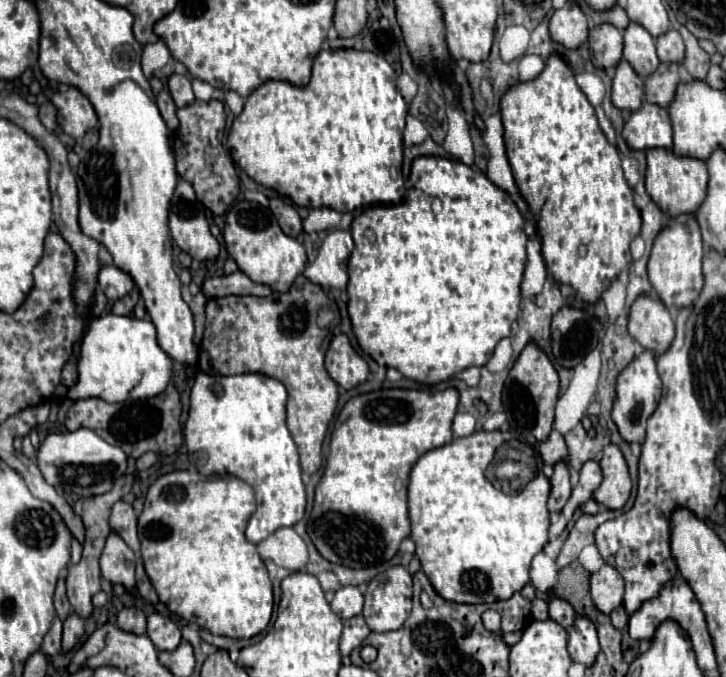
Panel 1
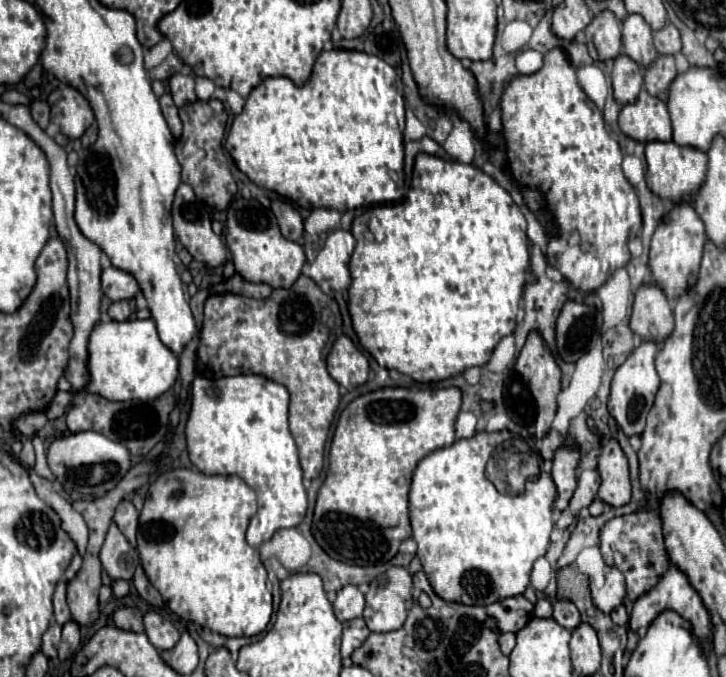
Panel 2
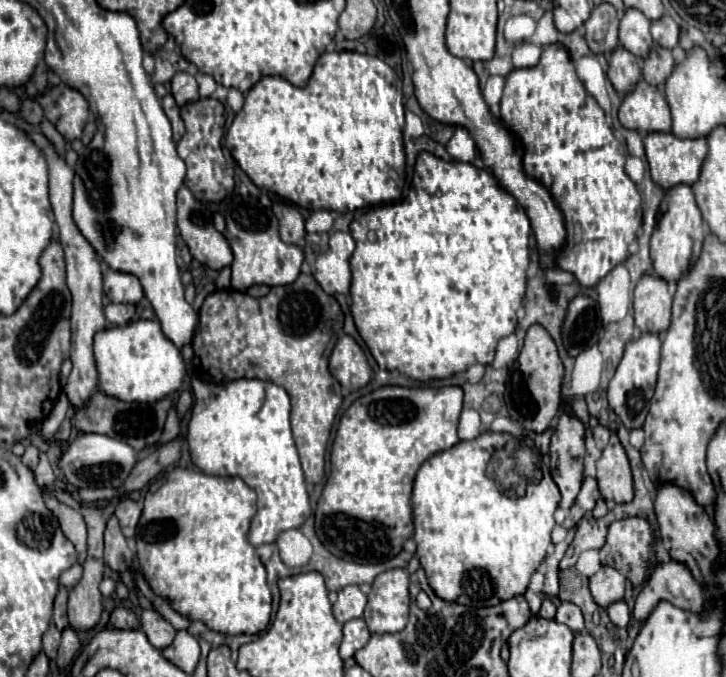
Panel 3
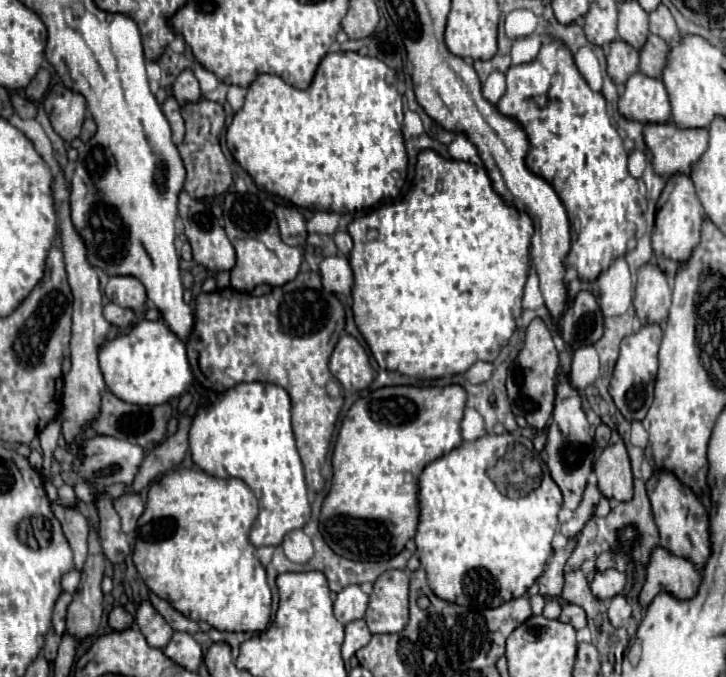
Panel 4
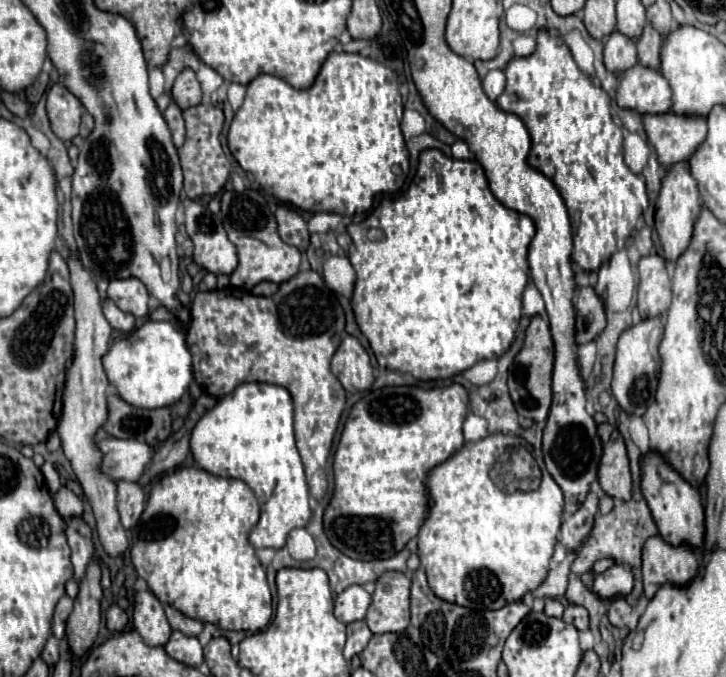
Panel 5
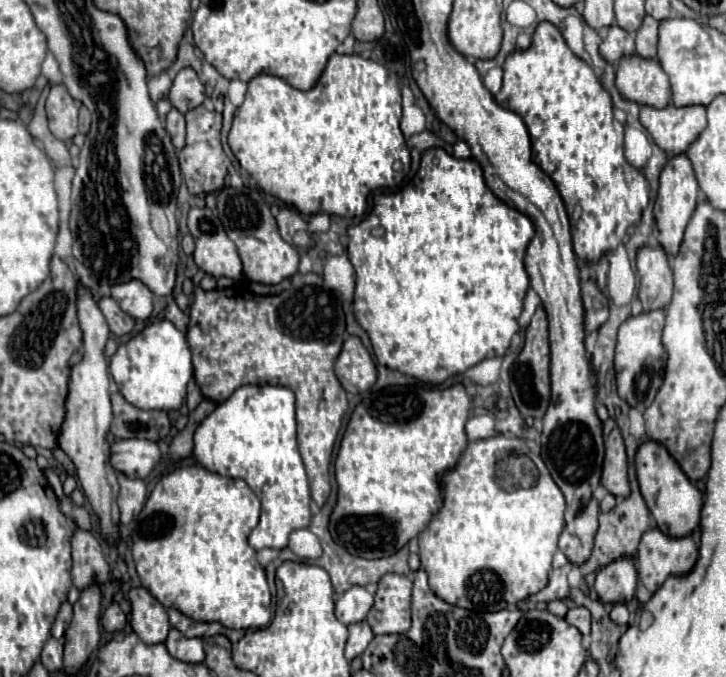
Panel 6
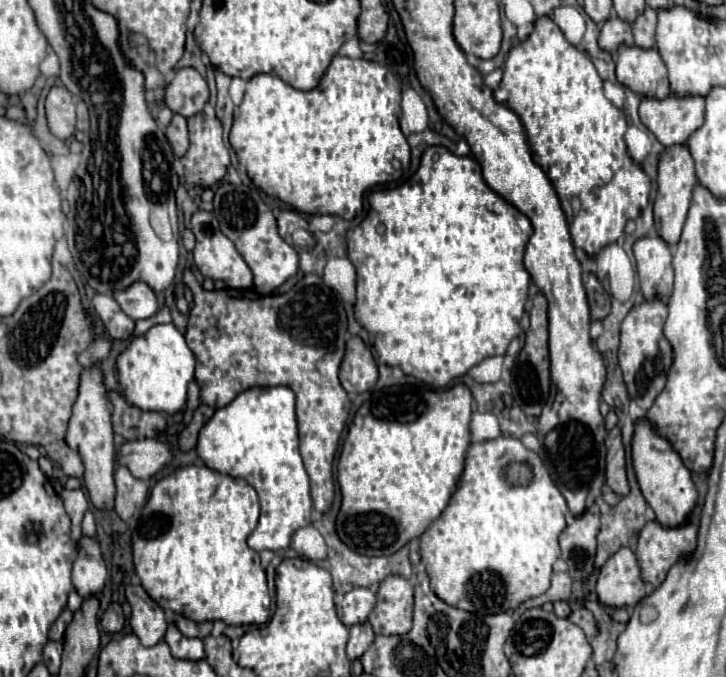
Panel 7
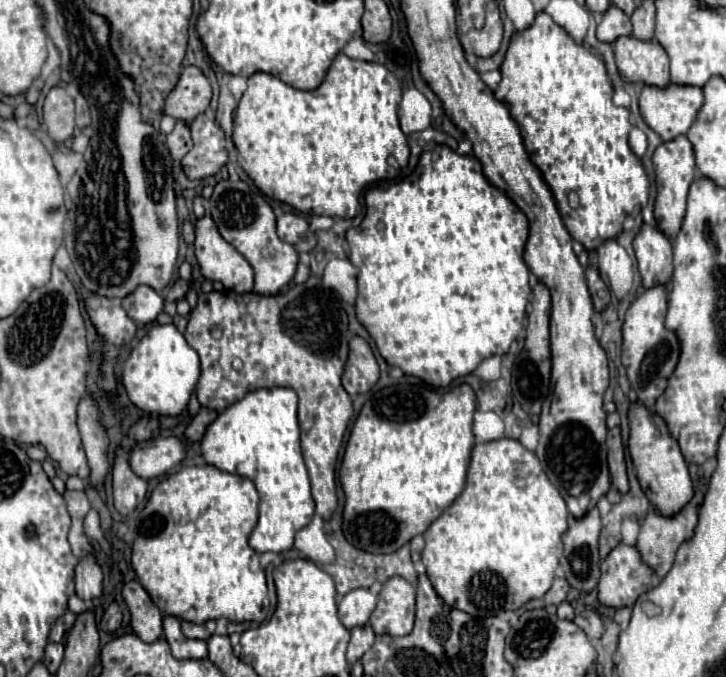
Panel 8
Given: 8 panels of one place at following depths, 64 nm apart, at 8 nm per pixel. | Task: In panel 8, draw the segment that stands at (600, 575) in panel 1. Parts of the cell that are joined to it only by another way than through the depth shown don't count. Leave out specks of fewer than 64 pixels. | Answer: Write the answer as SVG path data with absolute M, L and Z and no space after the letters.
M618 544L602 562L602 576L598 582L598 600L602 606L624 608L634 606L640 594L652 588L656 578L642 562L636 548Z

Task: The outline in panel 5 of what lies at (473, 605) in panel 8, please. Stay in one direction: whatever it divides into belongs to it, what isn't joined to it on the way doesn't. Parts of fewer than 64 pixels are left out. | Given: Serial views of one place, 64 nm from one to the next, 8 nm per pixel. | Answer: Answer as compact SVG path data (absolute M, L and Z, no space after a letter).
M490 434L478 442L466 442L462 450L434 466L426 478L428 514L418 532L418 556L426 570L428 584L438 598L466 608L496 610L508 602L520 600L528 590L540 586L548 572L548 560L554 554L554 542L560 530L560 514L564 496L560 486L544 470L544 478L536 490L504 494L488 478L492 462L504 452L508 444L516 444L514 436Z

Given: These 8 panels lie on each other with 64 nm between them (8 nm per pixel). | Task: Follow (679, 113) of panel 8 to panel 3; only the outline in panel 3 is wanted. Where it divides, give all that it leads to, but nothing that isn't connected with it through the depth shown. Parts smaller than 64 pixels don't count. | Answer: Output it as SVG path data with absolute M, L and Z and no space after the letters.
M646 134L644 138L646 146L646 158L650 166L650 176L656 186L660 186L664 192L668 192L674 186L688 184L692 186L702 170L702 162L708 154L708 142L706 138L696 138L696 140L680 140L674 134Z

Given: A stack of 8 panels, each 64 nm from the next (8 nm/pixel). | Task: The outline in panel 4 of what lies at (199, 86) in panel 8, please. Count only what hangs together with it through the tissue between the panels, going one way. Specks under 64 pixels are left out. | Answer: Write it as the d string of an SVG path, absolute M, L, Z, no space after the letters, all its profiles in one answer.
M192 70L180 72L180 76L176 78L176 82L172 86L172 94L174 94L174 98L178 100L180 106L200 100L200 96L202 96L200 94L200 86L198 86L198 80L194 78Z

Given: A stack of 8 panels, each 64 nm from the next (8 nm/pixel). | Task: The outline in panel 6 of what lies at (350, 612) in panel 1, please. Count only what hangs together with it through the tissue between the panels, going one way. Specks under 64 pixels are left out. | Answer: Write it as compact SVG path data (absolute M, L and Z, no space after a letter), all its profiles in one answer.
M352 586L352 590L346 590L338 600L336 600L336 618L342 624L354 624L362 622L368 614L368 610L374 604L374 596L366 592L362 586Z

